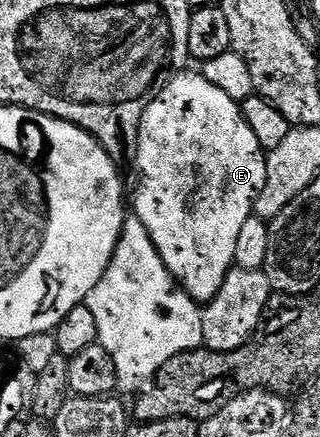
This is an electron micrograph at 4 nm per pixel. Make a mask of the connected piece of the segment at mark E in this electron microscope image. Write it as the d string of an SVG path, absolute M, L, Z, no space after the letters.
M183 71L173 77L148 103L140 119L138 136L138 194L132 197L132 213L148 227L164 267L182 286L184 292L199 303L211 301L220 291L224 279L235 268L234 256L240 231L248 218L254 216L254 204L264 191L267 154L256 143L252 127L242 114L242 106L228 99L220 87L208 83L201 72Z

